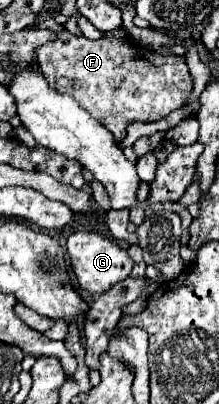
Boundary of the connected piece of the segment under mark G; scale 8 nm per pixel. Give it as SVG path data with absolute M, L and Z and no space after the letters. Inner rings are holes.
M74 232L70 238L68 238L68 256L70 256L70 264L72 264L72 270L78 278L78 284L80 288L92 292L92 294L102 294L106 290L110 290L114 284L122 282L130 272L132 272L132 258L126 254L124 248L118 246L118 242L98 234L98 232Z

